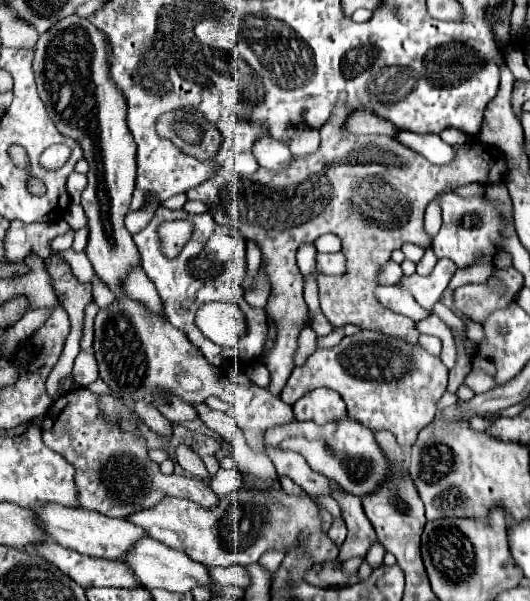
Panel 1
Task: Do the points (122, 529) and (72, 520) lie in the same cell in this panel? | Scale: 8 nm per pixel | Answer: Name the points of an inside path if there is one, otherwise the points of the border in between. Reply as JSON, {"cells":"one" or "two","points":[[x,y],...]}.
{"cells":"one","points":[[114,539],[98,536]]}

